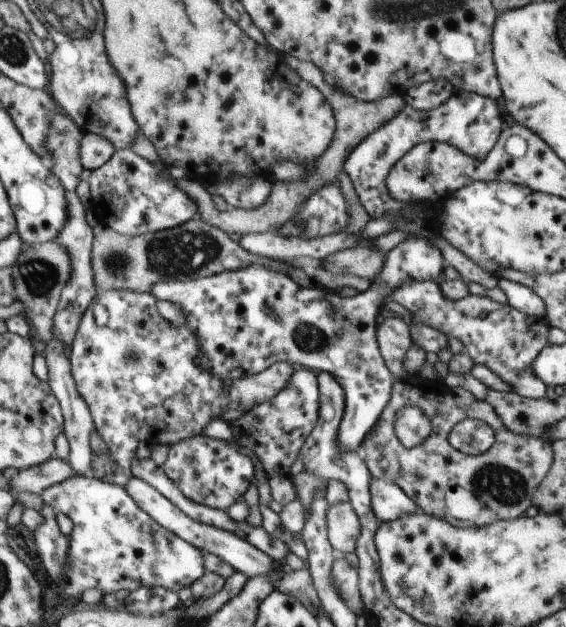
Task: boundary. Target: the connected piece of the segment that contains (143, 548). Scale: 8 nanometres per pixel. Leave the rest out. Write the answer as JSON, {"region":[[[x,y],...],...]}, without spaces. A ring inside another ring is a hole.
{"region":[[[76,476],[47,488],[40,496],[56,513],[63,512],[71,516],[75,524],[73,534],[69,535],[71,569],[64,578],[67,582],[65,590],[60,589],[58,592],[58,596],[64,598],[64,602],[71,608],[78,606],[82,594],[90,588],[96,588],[103,594],[118,591],[131,593],[142,587],[166,587],[180,592],[186,586],[191,587],[207,573],[203,552],[175,532],[158,524],[150,514],[138,506],[125,487],[98,477]]]}

